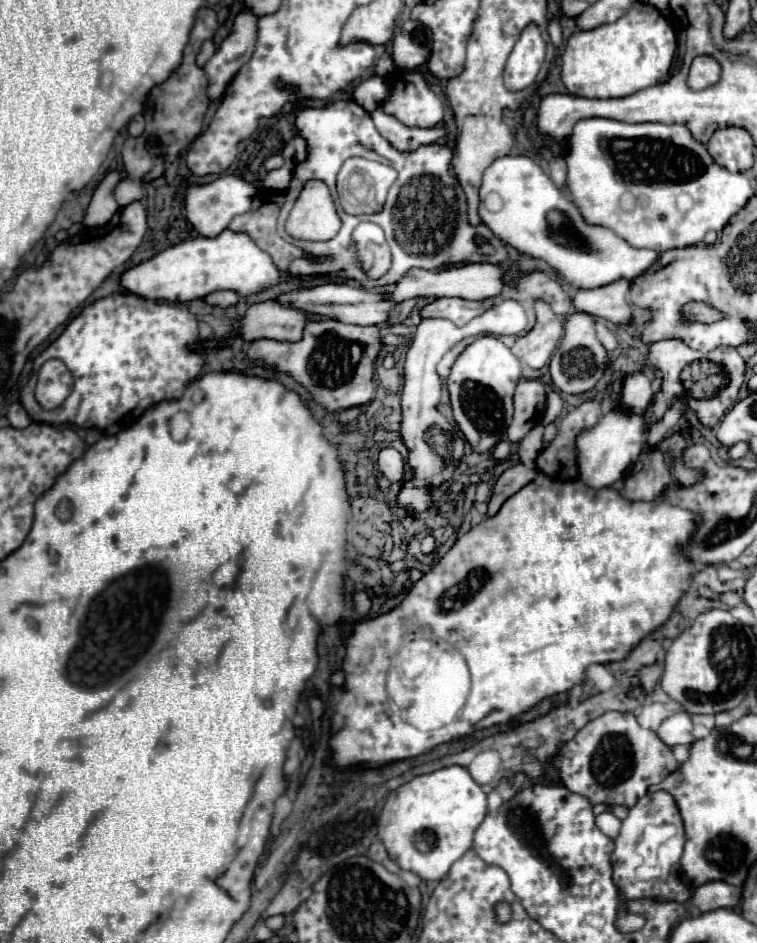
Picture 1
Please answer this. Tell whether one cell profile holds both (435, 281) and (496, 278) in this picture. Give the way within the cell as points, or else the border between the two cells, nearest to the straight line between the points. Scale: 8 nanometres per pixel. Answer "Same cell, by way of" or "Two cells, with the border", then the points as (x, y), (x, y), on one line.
Same cell, by way of (467, 275)

